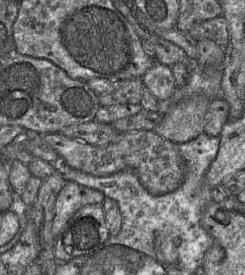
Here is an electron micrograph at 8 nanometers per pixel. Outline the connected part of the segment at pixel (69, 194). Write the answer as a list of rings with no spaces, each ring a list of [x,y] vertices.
[[[66,182],[57,196],[53,234],[58,236],[67,221],[81,208],[88,205],[102,205],[105,196],[102,192],[75,182]]]

